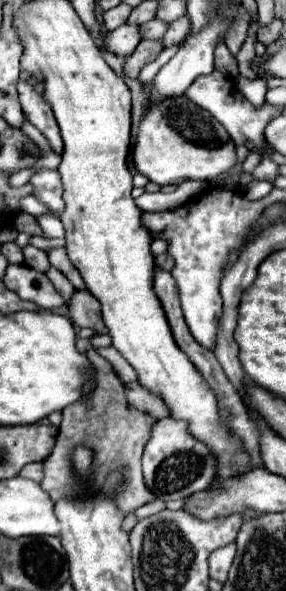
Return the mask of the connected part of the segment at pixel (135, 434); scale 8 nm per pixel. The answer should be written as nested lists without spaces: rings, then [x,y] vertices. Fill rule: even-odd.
[[[93,348],[87,350],[87,358],[95,370],[95,392],[91,392],[87,398],[63,410],[63,432],[59,426],[57,444],[51,456],[43,460],[45,476],[41,480],[41,488],[49,494],[53,502],[57,502],[59,498],[69,498],[73,496],[73,492],[79,492],[79,490],[87,492],[91,484],[95,488],[101,488],[103,494],[111,496],[119,504],[123,514],[131,514],[139,506],[153,500],[153,494],[145,488],[145,482],[143,482],[141,454],[149,440],[151,424],[155,424],[155,420],[143,412],[137,412],[125,402],[123,382],[105,358],[101,358]],[[75,444],[95,450],[93,474],[85,482],[77,480],[71,470],[71,452]]]

